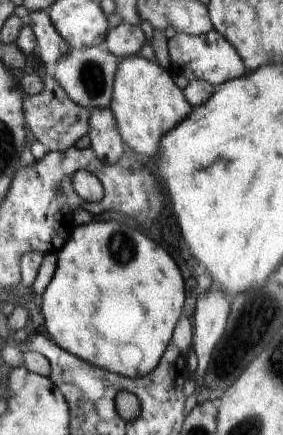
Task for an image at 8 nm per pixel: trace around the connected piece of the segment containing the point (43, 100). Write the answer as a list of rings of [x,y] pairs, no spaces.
[[[43,68],[40,73],[44,89],[39,94],[25,95],[23,112],[27,129],[32,131],[37,141],[40,141],[48,152],[63,152],[70,149],[78,139],[89,130],[90,110],[74,103],[62,86],[55,80],[51,69]]]

